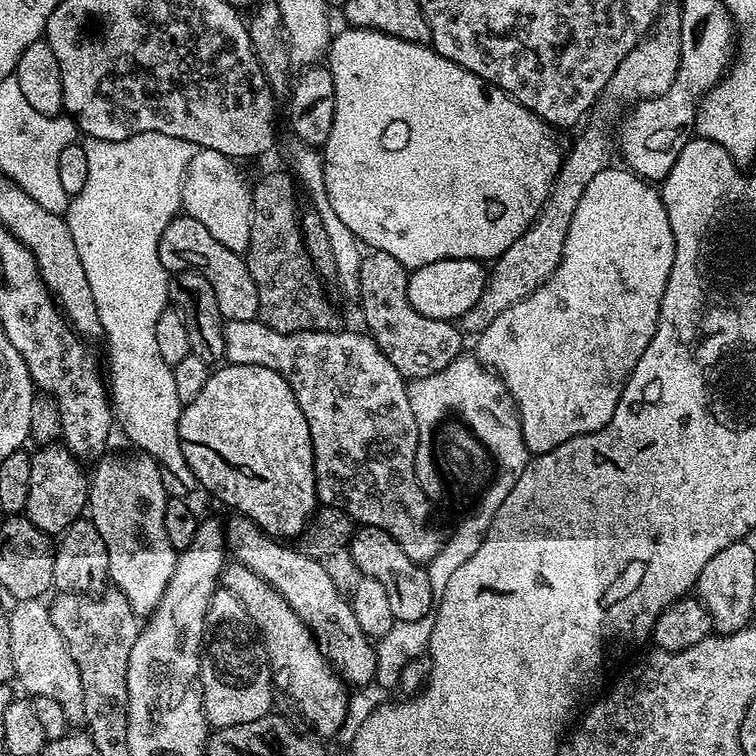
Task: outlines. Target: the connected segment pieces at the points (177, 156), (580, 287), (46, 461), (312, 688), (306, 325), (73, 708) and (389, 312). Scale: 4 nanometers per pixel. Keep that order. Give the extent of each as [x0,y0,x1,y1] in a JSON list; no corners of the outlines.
[[66,132,201,493],[474,166,674,454],[24,444,90,534],[222,562,349,737],[246,172,341,332],[8,599,84,726],[358,251,465,381]]

